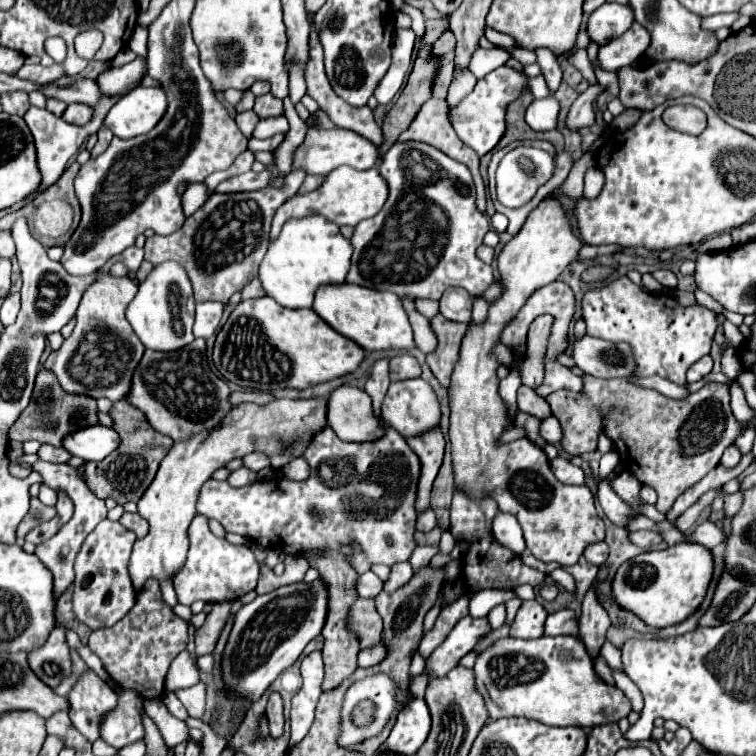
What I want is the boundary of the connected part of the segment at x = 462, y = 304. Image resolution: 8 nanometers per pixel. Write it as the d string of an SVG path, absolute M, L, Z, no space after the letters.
M447 290L441 298L441 314L453 322L471 322L473 298L465 290Z

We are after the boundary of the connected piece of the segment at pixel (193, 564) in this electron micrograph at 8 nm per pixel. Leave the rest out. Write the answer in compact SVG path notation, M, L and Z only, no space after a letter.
M197 514L187 530L189 536L189 552L183 568L175 574L175 592L179 604L191 606L195 600L203 602L233 602L243 594L255 590L259 578L259 562L255 554L247 546L229 544L225 538L217 538L209 526L207 518Z

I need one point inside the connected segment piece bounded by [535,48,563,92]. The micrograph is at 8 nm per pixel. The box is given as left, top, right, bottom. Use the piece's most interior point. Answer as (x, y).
(550, 67)

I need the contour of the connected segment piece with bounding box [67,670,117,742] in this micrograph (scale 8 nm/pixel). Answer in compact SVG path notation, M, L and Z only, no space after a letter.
M87 670L69 692L69 718L89 742L99 738L99 714L107 714L107 710L115 706L115 698L113 688L91 670Z

